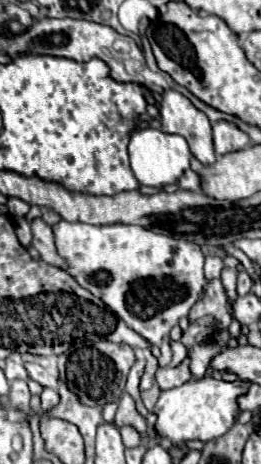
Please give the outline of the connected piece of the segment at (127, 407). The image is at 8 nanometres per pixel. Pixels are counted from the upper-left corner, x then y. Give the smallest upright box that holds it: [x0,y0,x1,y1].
[113,393,147,433]

